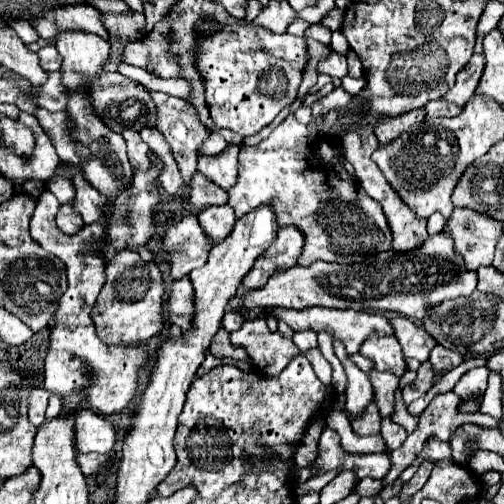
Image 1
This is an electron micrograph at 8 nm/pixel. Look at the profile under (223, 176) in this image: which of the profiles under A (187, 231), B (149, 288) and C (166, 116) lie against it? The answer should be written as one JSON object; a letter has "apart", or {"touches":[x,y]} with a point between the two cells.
{"A":"apart","B":"apart","C":{"touches":[196,163]}}

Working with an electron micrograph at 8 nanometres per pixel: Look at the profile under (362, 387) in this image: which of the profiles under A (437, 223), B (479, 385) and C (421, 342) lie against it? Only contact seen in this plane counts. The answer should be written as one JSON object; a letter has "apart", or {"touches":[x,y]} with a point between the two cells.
{"A":"apart","B":"apart","C":"apart"}

